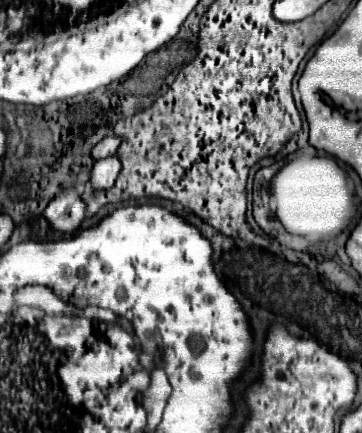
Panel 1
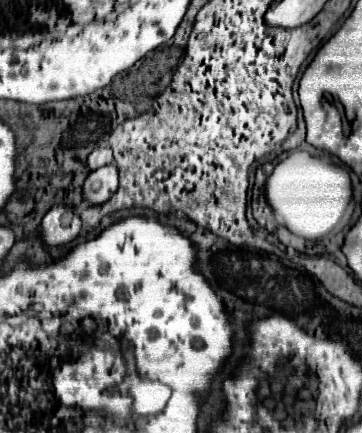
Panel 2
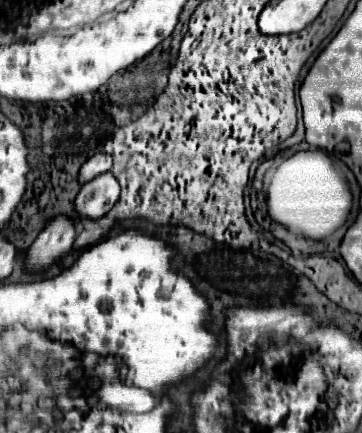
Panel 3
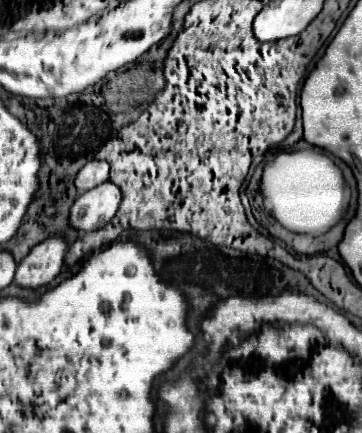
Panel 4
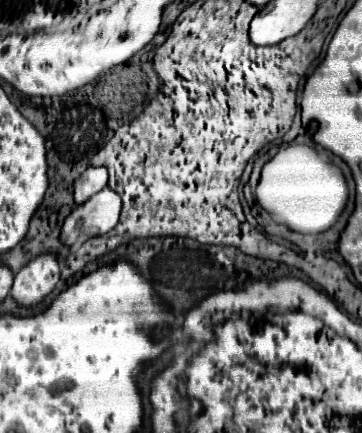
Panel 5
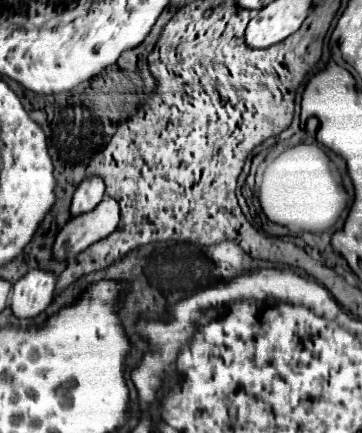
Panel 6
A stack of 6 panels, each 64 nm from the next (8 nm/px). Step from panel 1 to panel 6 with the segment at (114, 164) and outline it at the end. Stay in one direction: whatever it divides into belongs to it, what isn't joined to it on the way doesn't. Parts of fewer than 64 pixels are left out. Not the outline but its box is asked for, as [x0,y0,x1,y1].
[54,198,120,260]

